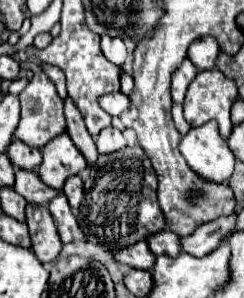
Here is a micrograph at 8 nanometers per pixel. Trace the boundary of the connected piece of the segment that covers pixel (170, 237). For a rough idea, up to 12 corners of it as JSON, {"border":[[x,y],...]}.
{"border":[[161,230],[145,238],[149,250],[159,256],[181,254],[179,236]]}

